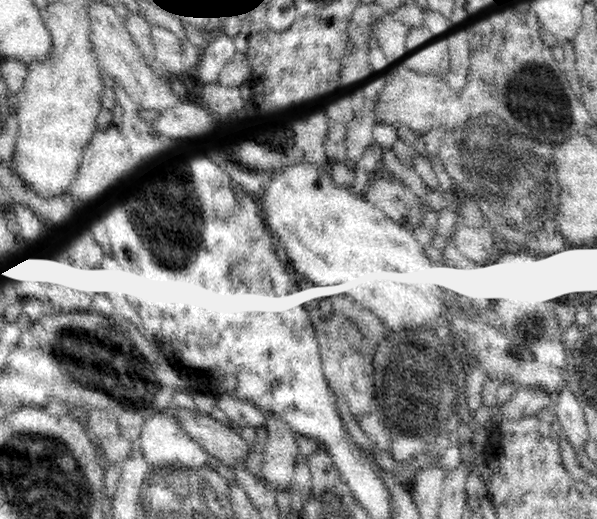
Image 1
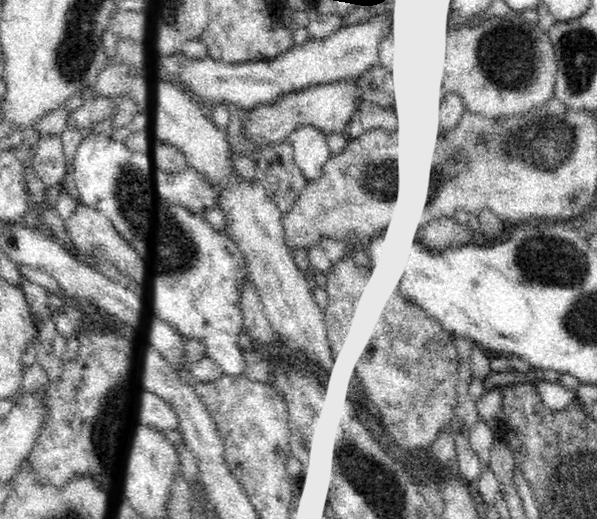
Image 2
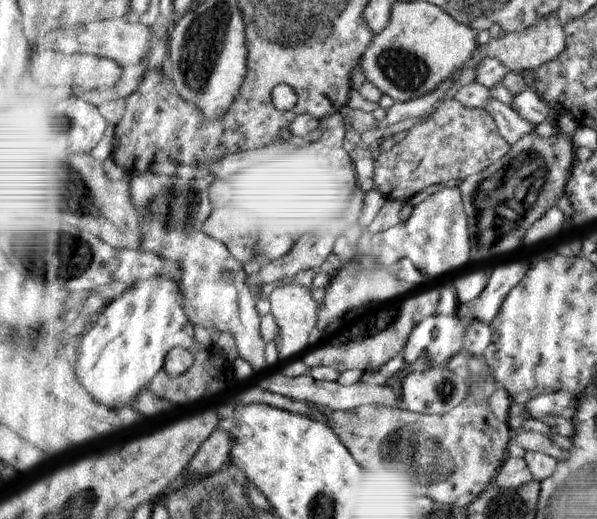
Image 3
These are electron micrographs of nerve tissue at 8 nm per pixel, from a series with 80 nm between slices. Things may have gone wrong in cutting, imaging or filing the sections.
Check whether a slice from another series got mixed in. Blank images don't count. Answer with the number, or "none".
3

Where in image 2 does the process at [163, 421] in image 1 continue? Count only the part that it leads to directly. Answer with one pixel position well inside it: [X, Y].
[151, 460]

